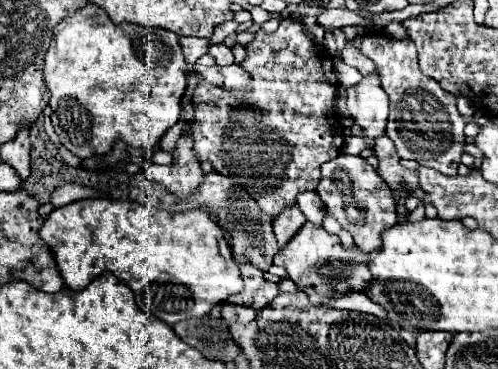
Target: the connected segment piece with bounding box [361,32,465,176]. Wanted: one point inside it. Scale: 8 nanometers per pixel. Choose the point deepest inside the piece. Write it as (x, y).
(438, 142)

